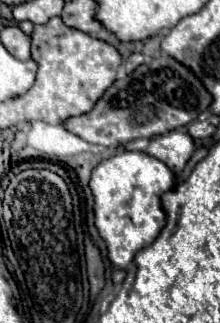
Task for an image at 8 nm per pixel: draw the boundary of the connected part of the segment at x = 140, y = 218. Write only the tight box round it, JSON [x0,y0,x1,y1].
[90,151,174,269]

